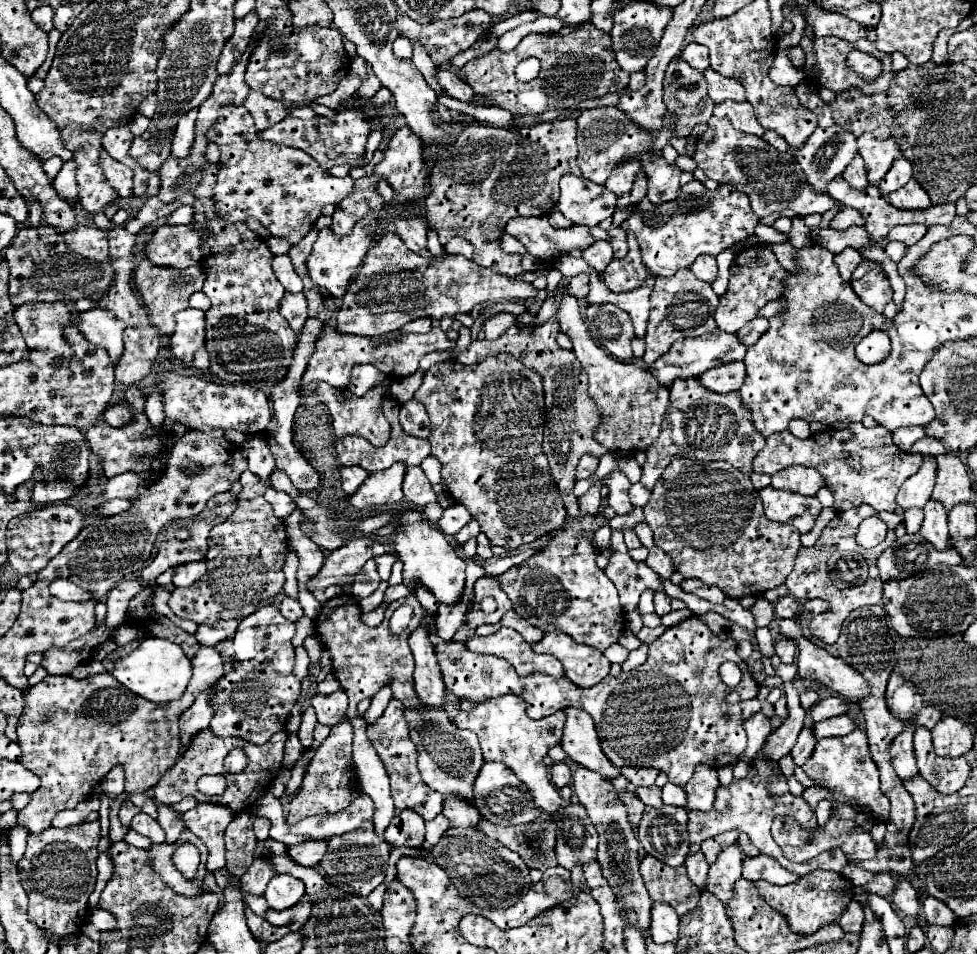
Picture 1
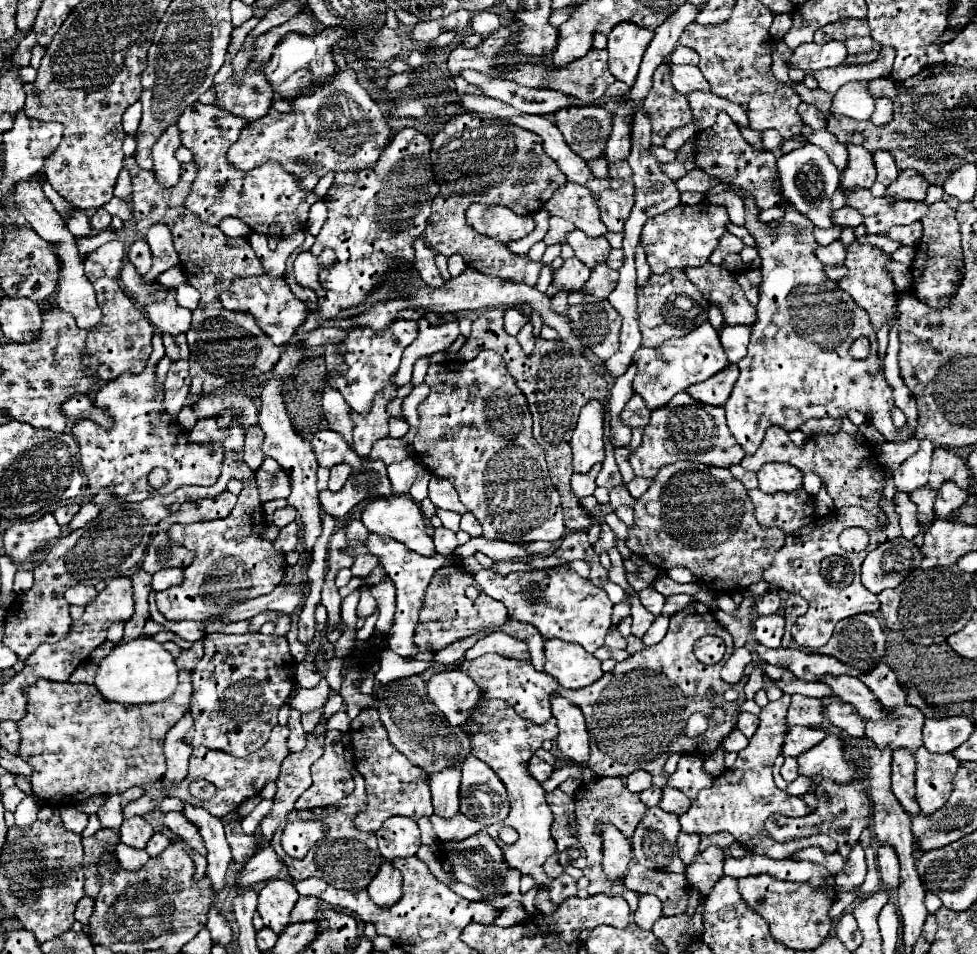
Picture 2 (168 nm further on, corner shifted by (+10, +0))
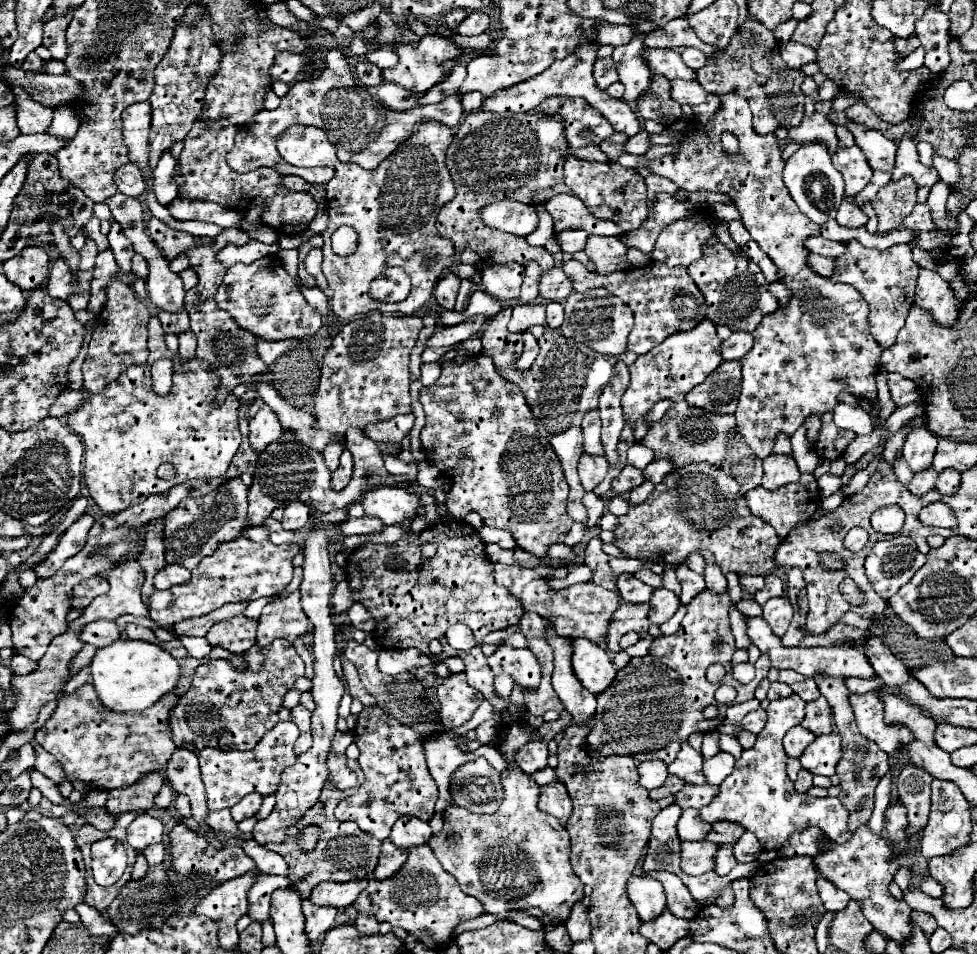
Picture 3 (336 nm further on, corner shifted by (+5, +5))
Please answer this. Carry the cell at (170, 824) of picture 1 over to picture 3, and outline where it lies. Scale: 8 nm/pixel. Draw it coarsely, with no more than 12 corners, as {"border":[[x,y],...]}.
{"border":[[154,843],[142,851],[148,865],[160,865],[166,855],[162,843]]}

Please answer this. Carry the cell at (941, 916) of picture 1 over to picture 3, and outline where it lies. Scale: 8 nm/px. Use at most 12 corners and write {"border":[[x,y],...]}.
{"border":[[932,877],[922,879],[920,889],[930,897],[942,897],[942,885]]}

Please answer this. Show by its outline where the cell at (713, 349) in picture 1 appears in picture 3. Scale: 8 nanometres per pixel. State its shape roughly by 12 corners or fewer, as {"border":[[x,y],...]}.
{"border":[[716,325],[668,337],[628,365],[624,419],[642,441],[660,399],[682,401],[720,363]]}

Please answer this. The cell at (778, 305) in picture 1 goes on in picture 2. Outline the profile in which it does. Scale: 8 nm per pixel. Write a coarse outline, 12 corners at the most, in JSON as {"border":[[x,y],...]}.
{"border":[[707,262],[685,274],[727,324],[751,326],[757,310],[729,270]]}

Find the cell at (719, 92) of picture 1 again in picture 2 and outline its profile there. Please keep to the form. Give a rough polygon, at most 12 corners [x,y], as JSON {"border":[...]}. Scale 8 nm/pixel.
{"border":[[671,66],[677,92],[709,92],[697,66]]}

